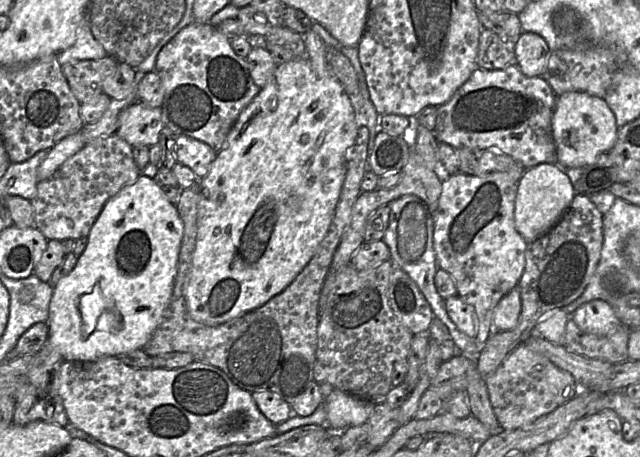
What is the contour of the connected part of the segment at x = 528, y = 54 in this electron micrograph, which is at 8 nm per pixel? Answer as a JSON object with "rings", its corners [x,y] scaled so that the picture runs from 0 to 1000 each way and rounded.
{"rings":[[[819,70],[805,98],[805,138],[823,168],[847,166],[859,123],[859,107],[848,81]]]}

